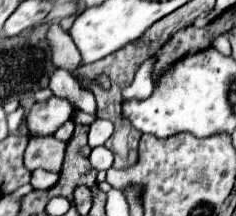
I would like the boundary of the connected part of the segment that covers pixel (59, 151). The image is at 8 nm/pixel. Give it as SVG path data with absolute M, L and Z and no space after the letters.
M35 136L29 140L29 146L25 150L25 166L29 170L43 168L59 174L65 158L65 148L67 144L55 136Z

